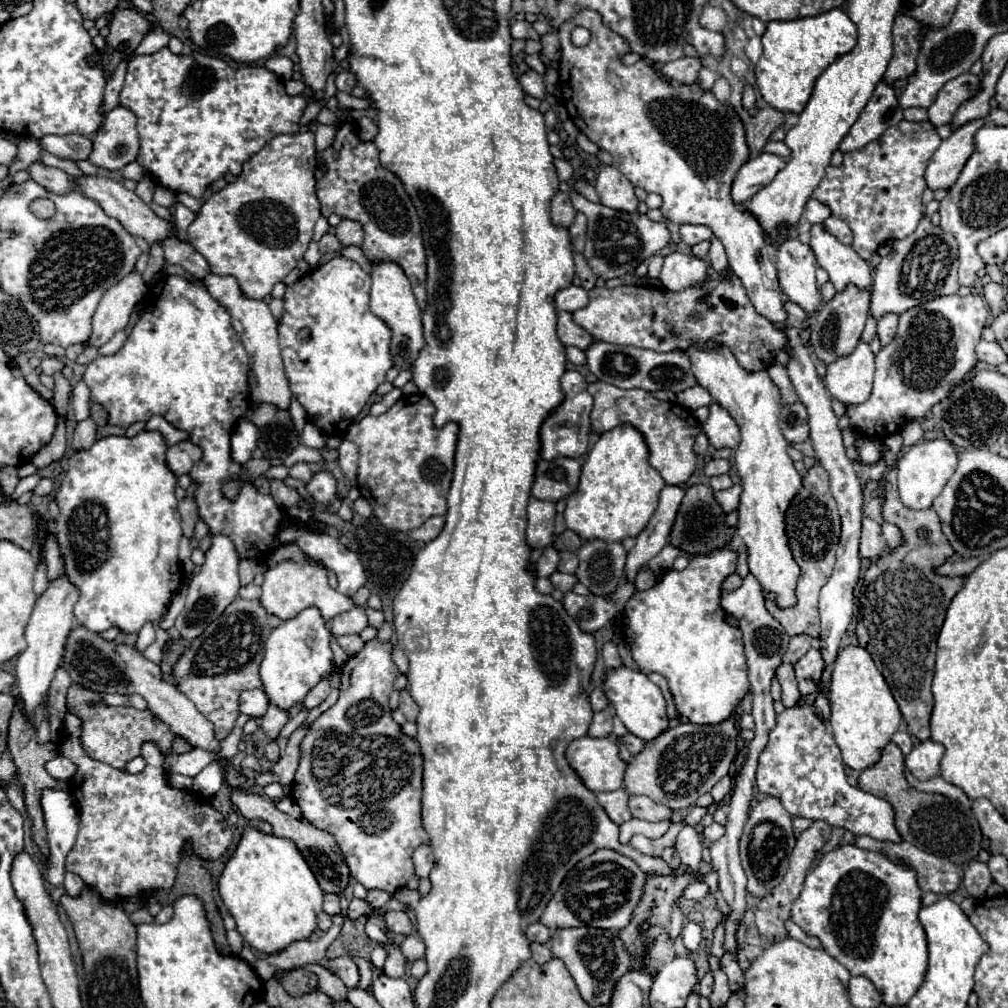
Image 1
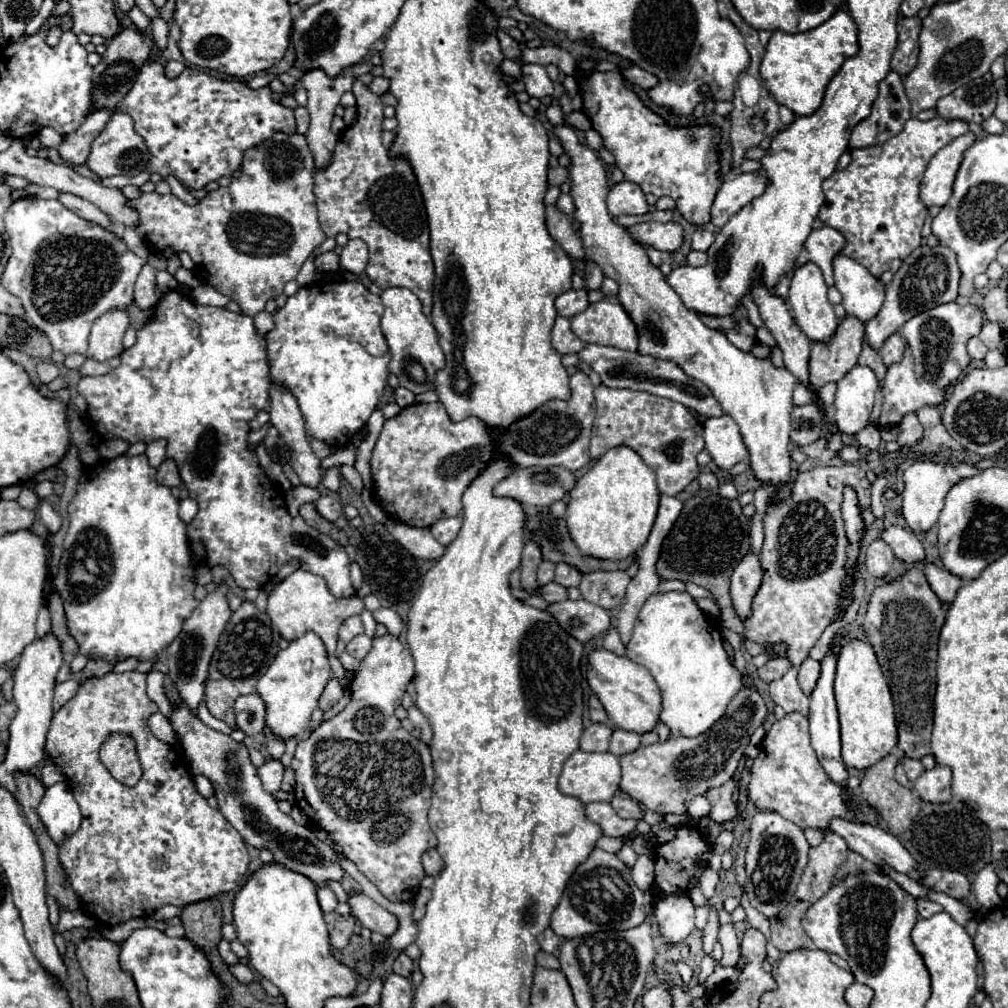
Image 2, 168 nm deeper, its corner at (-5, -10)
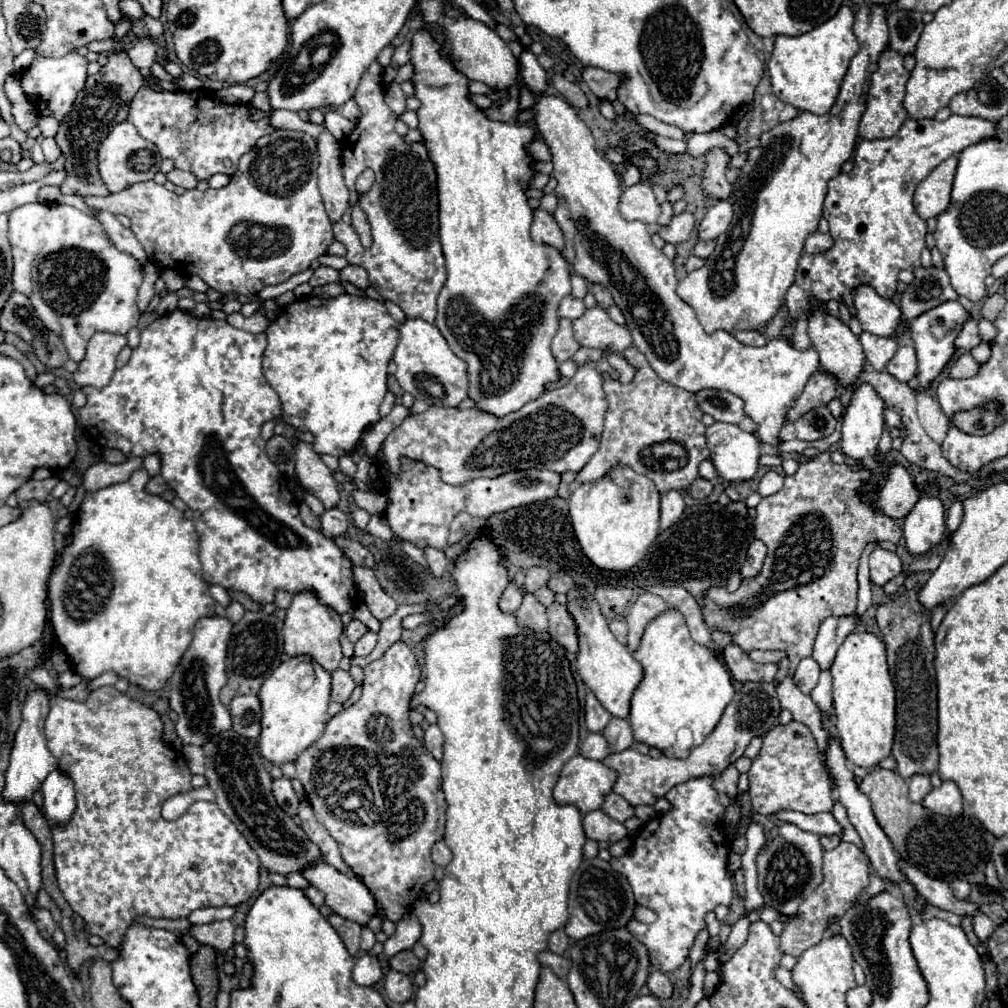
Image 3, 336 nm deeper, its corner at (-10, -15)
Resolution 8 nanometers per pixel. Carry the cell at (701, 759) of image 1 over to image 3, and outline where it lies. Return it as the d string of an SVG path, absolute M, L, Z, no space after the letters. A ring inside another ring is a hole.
M747 682L725 708L723 718L719 720L717 728L707 736L707 740L701 746L693 748L687 758L669 758L669 756L651 758L647 754L637 752L635 748L609 754L603 762L609 768L617 770L619 774L613 786L613 792L621 794L631 806L641 806L641 804L653 806L657 798L665 796L671 788L685 784L687 780L703 778L703 776L713 776L713 778L721 776L729 764L735 764L743 756L745 748L755 736L765 736L767 730L773 728L777 712L781 712L781 706L775 696L775 684L773 682Z

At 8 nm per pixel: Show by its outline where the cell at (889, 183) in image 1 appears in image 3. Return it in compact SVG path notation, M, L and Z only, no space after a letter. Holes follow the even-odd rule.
M951 114L945 122L909 118L893 138L861 140L855 150L851 174L841 172L829 182L823 218L829 222L829 234L835 244L827 252L801 256L797 280L785 296L791 318L797 318L799 310L809 310L807 302L811 296L821 302L845 300L851 306L851 290L857 284L871 284L883 298L891 298L897 274L903 268L915 270L921 266L919 254L925 248L927 222L913 206L917 184L945 158L993 134L995 124L989 120Z

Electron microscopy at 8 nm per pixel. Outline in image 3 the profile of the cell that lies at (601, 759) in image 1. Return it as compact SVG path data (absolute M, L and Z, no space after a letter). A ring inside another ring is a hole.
M577 754L563 766L553 798L561 804L575 804L581 814L587 814L601 808L605 796L613 792L615 782L617 772L613 768Z

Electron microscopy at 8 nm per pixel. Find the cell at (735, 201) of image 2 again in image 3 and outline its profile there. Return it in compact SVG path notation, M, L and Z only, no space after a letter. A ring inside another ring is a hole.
M719 200L705 214L699 226L699 240L715 240L721 232L727 230L731 218L733 218L733 204L729 200Z

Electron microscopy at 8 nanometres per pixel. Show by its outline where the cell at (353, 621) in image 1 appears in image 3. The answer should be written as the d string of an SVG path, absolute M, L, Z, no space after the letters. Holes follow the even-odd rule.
M351 620L349 626L345 628L345 636L347 636L349 642L353 642L353 644L355 644L365 632L367 632L367 628L365 628L365 624L361 624L359 620Z

